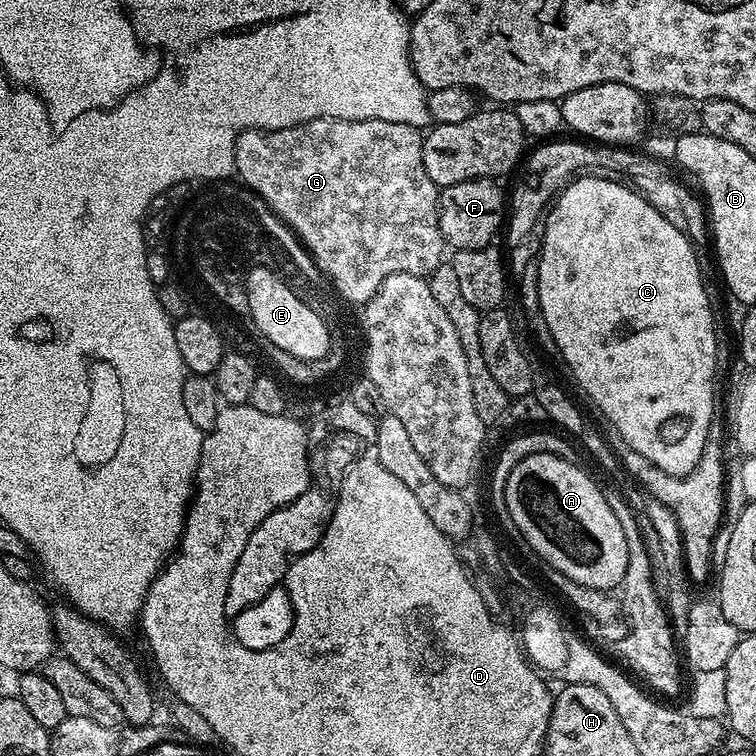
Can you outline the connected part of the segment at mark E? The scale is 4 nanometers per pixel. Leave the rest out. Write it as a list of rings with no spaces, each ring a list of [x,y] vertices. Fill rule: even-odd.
[[[249,267],[246,272],[246,285],[249,298],[249,313],[256,316],[260,328],[280,344],[280,348],[288,348],[290,355],[320,356],[328,345],[324,340],[324,328],[320,328],[320,320],[307,303],[303,301],[299,291],[295,292],[282,277],[279,271],[264,267]]]

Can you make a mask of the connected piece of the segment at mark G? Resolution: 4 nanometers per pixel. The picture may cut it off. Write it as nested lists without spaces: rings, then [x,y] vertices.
[[[311,120],[273,132],[241,132],[236,139],[235,175],[298,235],[338,295],[351,306],[363,306],[392,274],[427,278],[445,259],[444,235],[438,226],[440,189],[422,166],[423,145],[421,129],[402,122]]]

